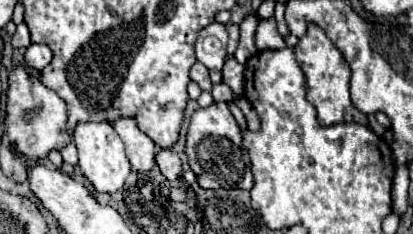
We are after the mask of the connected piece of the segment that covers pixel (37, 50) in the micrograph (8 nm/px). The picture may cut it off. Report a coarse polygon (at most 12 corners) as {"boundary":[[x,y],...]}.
{"boundary":[[31,43],[25,65],[43,69],[53,53],[47,45]]}

